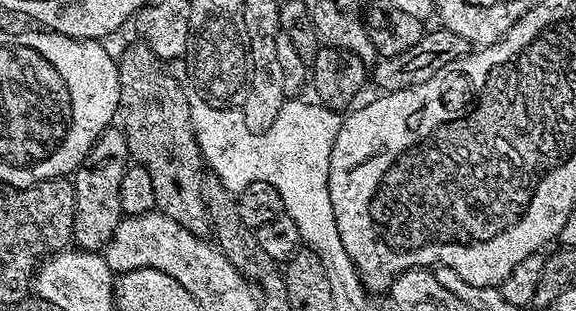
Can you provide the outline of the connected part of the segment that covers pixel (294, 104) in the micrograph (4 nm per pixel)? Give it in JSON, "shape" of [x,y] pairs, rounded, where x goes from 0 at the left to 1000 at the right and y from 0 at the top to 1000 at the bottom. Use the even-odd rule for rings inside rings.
{"shape":[[[347,296],[328,302],[332,386],[361,543],[403,624],[417,624],[438,585],[462,585],[481,608],[495,659],[493,685],[512,707],[524,781],[554,823],[554,849],[568,875],[568,916],[576,923],[578,868],[615,868],[582,720],[571,614],[575,476],[582,437],[589,437],[595,379],[587,357],[569,354],[549,325],[516,325],[523,322],[495,325],[484,347],[484,373],[477,373],[477,399],[444,431],[429,412],[417,350],[398,354],[405,347],[372,334]]]}

